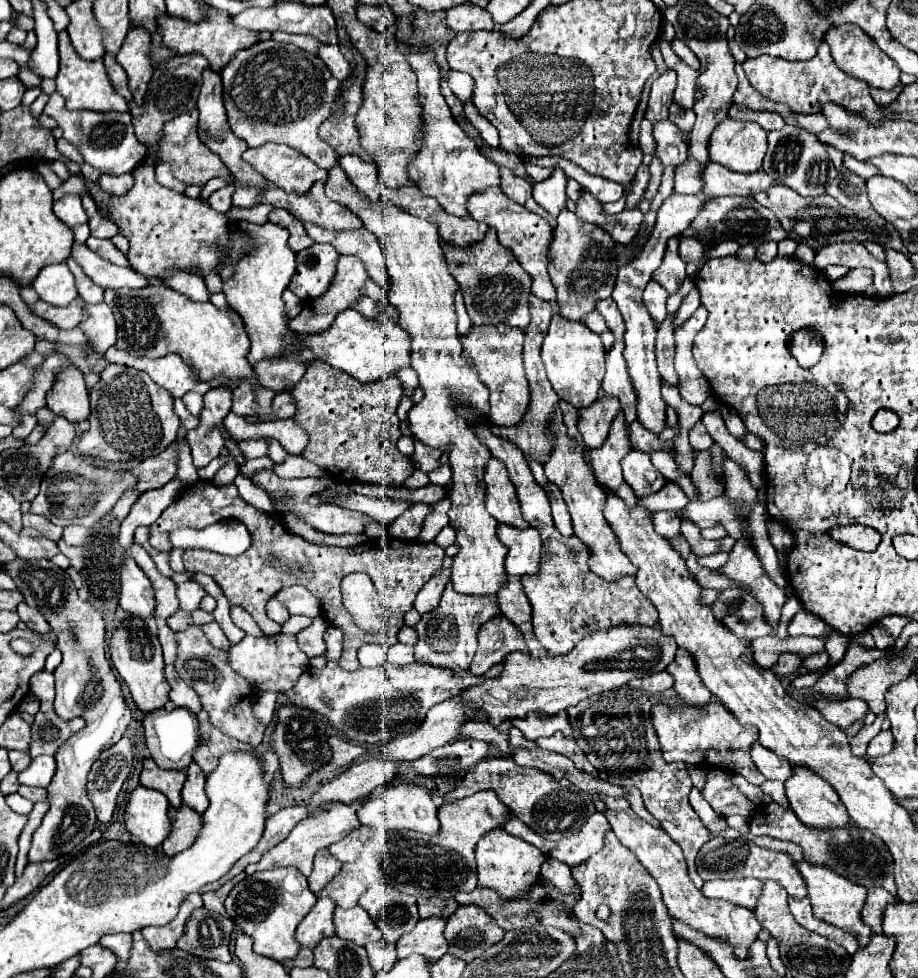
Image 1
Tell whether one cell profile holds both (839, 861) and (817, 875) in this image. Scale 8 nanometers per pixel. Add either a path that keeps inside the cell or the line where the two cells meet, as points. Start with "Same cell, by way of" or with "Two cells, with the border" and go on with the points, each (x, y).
Two cells, with the border (804, 859), (811, 864), (828, 866), (837, 874), (848, 878), (853, 884), (868, 889)

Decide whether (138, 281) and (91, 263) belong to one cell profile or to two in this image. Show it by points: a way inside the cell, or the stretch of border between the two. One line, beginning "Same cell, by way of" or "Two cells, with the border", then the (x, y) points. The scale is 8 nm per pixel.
Same cell, by way of (115, 271)

